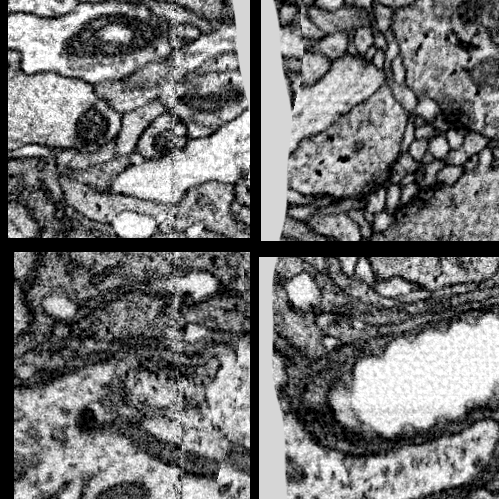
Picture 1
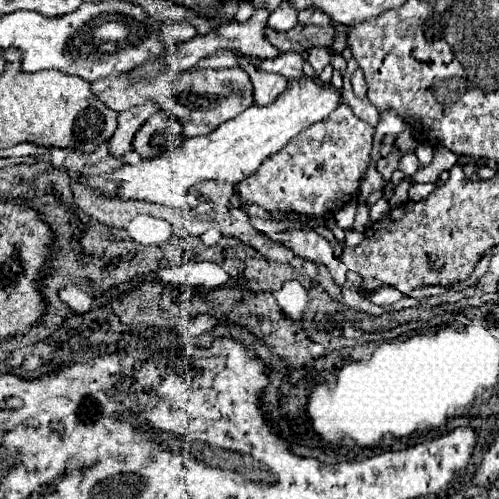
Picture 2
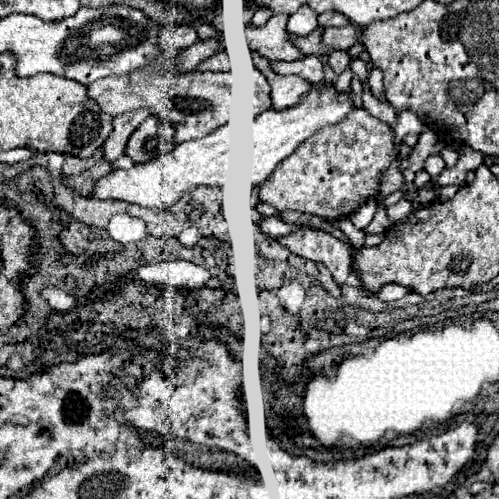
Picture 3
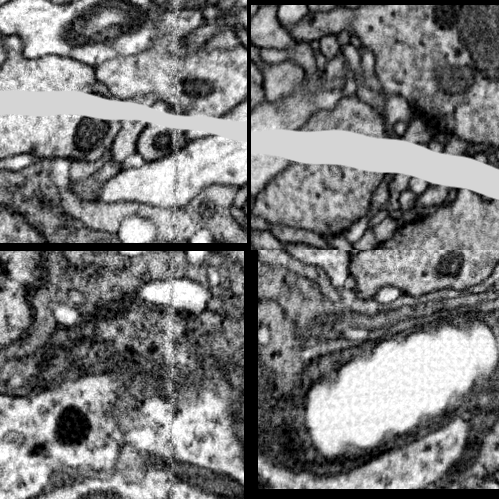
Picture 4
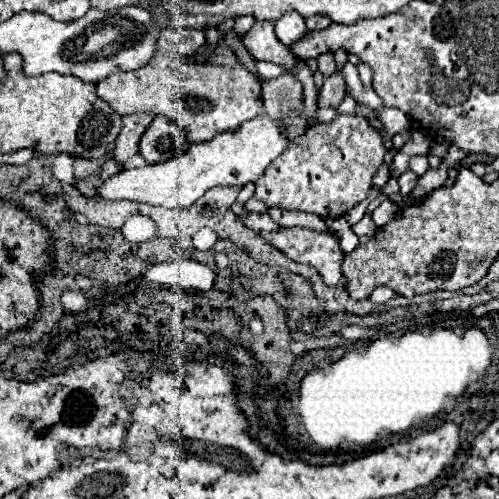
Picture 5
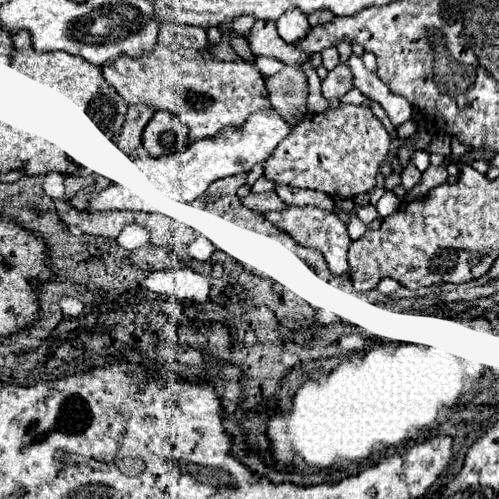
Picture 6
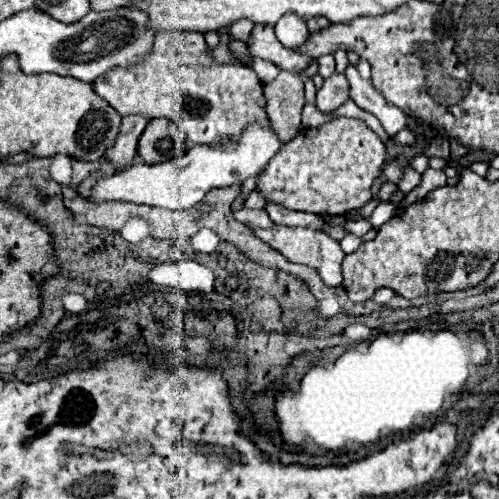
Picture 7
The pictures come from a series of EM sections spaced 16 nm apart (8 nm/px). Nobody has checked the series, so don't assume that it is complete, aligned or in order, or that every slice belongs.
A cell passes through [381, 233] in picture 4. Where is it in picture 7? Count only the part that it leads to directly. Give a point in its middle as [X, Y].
[384, 212]

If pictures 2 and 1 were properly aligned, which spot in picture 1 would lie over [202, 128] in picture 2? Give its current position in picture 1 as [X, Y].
[204, 130]

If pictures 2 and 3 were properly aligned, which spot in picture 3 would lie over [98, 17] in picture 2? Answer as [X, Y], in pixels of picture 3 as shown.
[97, 21]

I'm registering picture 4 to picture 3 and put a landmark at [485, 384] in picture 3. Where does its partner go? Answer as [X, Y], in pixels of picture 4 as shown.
[478, 381]

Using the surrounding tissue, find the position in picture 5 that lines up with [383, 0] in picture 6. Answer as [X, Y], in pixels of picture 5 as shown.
[378, 11]

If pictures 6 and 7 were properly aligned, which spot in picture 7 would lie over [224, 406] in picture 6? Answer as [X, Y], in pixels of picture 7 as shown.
[233, 387]

